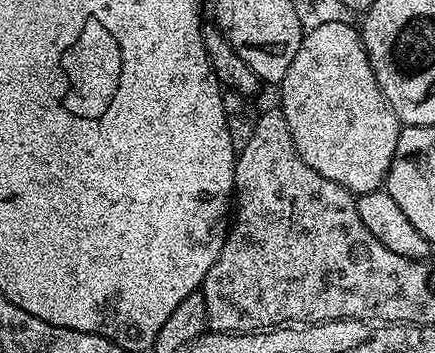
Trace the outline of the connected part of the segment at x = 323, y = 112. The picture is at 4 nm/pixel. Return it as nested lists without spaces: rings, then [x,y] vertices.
[[[321,22],[314,28],[304,32],[301,47],[297,55],[293,55],[293,63],[289,63],[289,71],[285,71],[285,79],[281,82],[281,108],[293,135],[293,143],[301,159],[305,159],[313,171],[325,175],[325,179],[333,179],[349,192],[358,195],[383,189],[391,160],[397,151],[401,128],[399,117],[377,83],[360,30],[354,24],[345,22]]]

